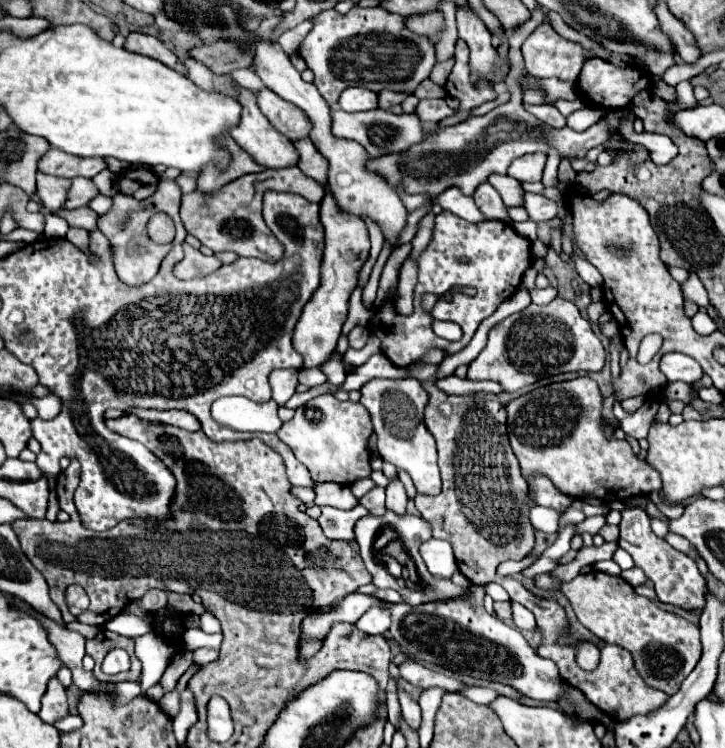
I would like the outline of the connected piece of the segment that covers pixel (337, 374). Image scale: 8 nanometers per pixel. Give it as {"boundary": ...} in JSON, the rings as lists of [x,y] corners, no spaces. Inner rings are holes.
{"boundary":[[[331,359],[331,361],[325,361],[323,367],[319,367],[325,375],[327,375],[327,381],[331,381],[333,385],[341,385],[347,377],[347,373],[343,371],[343,365],[337,361],[337,359]]]}

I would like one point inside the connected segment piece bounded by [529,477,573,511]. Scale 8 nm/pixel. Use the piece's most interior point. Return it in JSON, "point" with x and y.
{"point":[545,494]}

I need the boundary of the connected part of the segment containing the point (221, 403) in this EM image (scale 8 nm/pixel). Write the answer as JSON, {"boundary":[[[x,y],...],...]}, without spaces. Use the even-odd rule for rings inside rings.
{"boundary":[[[219,397],[211,405],[211,415],[217,423],[235,431],[265,431],[277,433],[281,419],[277,417],[277,403],[253,403],[245,397]]]}

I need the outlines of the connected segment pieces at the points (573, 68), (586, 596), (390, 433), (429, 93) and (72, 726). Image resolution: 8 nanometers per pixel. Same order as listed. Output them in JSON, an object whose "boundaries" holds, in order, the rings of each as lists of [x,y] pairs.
{"boundaries":[[[[549,23],[537,25],[521,47],[527,73],[543,79],[557,77],[561,81],[575,81],[579,67],[583,67],[585,51],[581,43],[561,37]]],[[[591,571],[585,575],[577,575],[573,581],[565,583],[561,587],[563,595],[569,599],[569,603],[573,605],[577,619],[601,641],[611,643],[611,645],[619,645],[623,649],[627,649],[633,659],[635,659],[635,667],[639,671],[639,675],[643,677],[643,681],[649,687],[655,687],[659,691],[665,691],[667,695],[675,695],[683,683],[683,679],[695,669],[695,665],[699,663],[701,657],[701,641],[699,641],[699,627],[683,617],[677,617],[669,611],[659,609],[657,605],[653,605],[647,597],[633,593],[633,587],[623,579],[623,577],[613,577],[601,571]]],[[[371,379],[361,387],[361,403],[367,407],[377,433],[379,455],[405,469],[417,491],[425,495],[437,495],[441,491],[437,447],[433,435],[423,425],[423,409],[429,401],[427,391],[417,379]]],[[[429,78],[425,79],[416,88],[414,95],[419,99],[446,98],[447,91],[443,86],[436,85]]],[[[67,715],[65,719],[57,721],[55,727],[57,727],[59,731],[75,731],[77,727],[81,727],[81,723],[83,723],[83,719],[81,719],[79,715]]]]}

